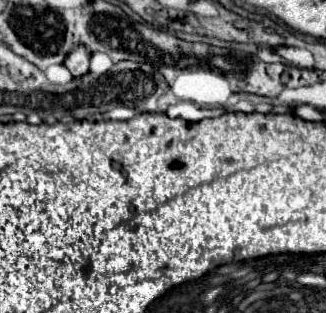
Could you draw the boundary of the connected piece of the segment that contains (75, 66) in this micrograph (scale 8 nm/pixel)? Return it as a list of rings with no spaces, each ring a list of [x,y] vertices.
[[[80,45],[78,49],[74,49],[74,51],[66,57],[64,65],[66,65],[68,71],[72,73],[72,77],[82,77],[82,75],[88,73],[88,61],[90,61],[90,53]]]

